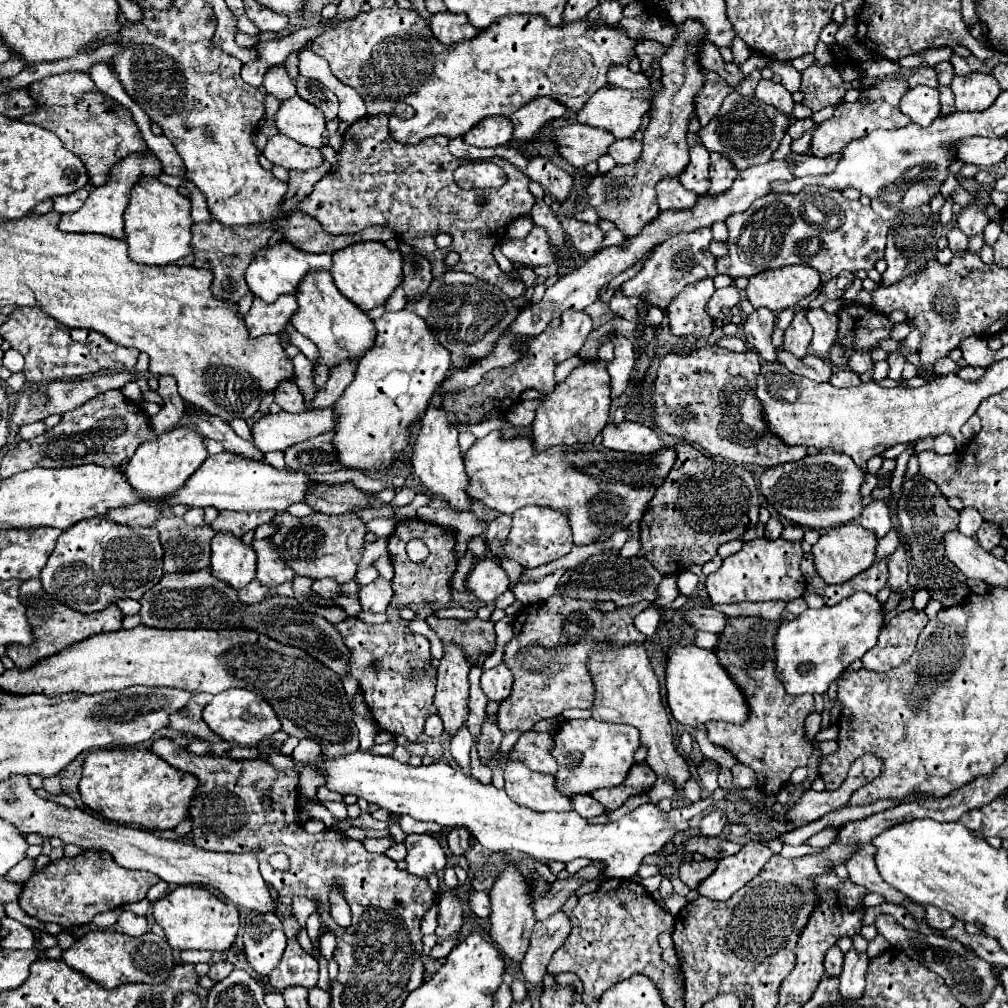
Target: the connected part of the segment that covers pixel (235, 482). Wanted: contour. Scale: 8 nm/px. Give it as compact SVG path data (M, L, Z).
M220 452L206 458L206 464L190 476L184 488L174 496L168 496L166 504L186 504L190 508L206 508L214 506L218 510L238 510L238 512L254 512L254 510L274 510L286 512L288 506L296 502L306 502L308 494L314 486L322 486L324 482L312 480L306 472L294 470L278 470L270 466L266 460L246 460L246 456L232 456L232 452Z

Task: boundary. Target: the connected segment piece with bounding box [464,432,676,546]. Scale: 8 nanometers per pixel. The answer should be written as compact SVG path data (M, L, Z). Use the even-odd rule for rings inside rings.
M490 432L488 436L474 442L468 450L464 464L466 474L470 478L468 494L474 500L480 500L484 506L498 510L502 514L514 514L524 506L546 506L552 510L560 510L568 516L568 524L574 534L576 546L586 546L598 540L612 536L614 532L628 528L634 522L640 522L648 502L654 498L656 488L662 486L670 468L674 466L676 452L674 448L664 446L658 456L634 456L628 452L606 450L600 444L600 450L594 444L576 444L576 446L554 446L546 452L536 454L532 450L532 440L528 436L518 436L512 440L502 440L498 432Z

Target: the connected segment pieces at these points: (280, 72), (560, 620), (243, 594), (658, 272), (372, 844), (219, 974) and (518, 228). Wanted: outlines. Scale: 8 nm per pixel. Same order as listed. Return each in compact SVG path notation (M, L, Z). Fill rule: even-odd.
M270 68L264 76L262 85L266 92L274 94L278 100L286 100L296 94L296 86L290 82L284 68Z
M554 594L550 600L538 606L526 606L514 620L514 638L506 644L504 664L514 674L512 692L500 702L498 728L502 734L512 730L532 730L542 718L560 716L566 708L590 708L594 702L592 680L586 672L586 658L592 646L610 636L612 642L644 642L646 636L636 630L634 616L648 604L634 604L630 608L618 608L612 614L598 612L594 602L570 600L562 594ZM542 646L556 650L556 660L542 664Z
M252 580L252 584L244 586L238 594L240 594L240 600L242 600L244 604L254 605L265 597L266 592L268 592L268 588L260 586L260 584L258 584L258 580Z
M700 228L694 230L690 234L678 234L672 240L666 240L664 244L656 246L652 256L648 256L648 260L644 262L642 270L626 280L620 286L620 292L624 296L640 296L646 302L650 302L652 306L660 306L660 308L668 308L668 304L672 302L672 298L690 282L698 282L702 278L714 278L718 274L716 270L716 258L712 256L708 244L712 240L712 232L710 228Z
M388 836L388 838L366 838L362 844L368 852L380 852L382 854L384 850L388 850L394 844L394 840L392 840L392 836Z
M220 960L220 962L214 962L214 964L210 964L208 976L210 976L214 982L218 982L218 980L226 978L230 972L232 972L232 964L230 964L230 962L226 962L226 960Z
M518 218L518 220L514 220L512 224L510 224L510 228L508 228L508 236L512 238L512 240L520 240L520 238L524 238L526 234L530 234L530 230L534 228L534 222L530 220L530 218Z

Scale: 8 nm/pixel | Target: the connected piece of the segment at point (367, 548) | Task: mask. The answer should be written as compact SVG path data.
M378 538L374 542L364 542L364 552L362 552L362 560L360 560L360 568L368 568L372 566L378 558L388 556L388 540L386 538Z

